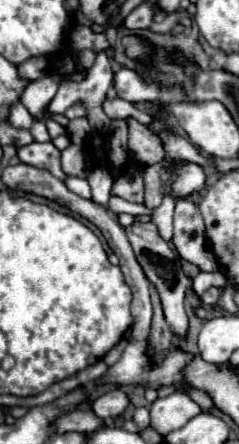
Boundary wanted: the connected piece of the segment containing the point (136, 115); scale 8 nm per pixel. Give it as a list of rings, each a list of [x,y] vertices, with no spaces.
[[[119,97],[105,99],[103,111],[105,111],[105,115],[109,119],[127,119],[127,117],[133,117],[133,119],[137,119],[143,125],[147,125],[151,121],[151,115],[149,113],[147,113],[147,117],[143,117],[143,111],[139,111],[133,103],[129,103],[125,99],[119,99]]]

